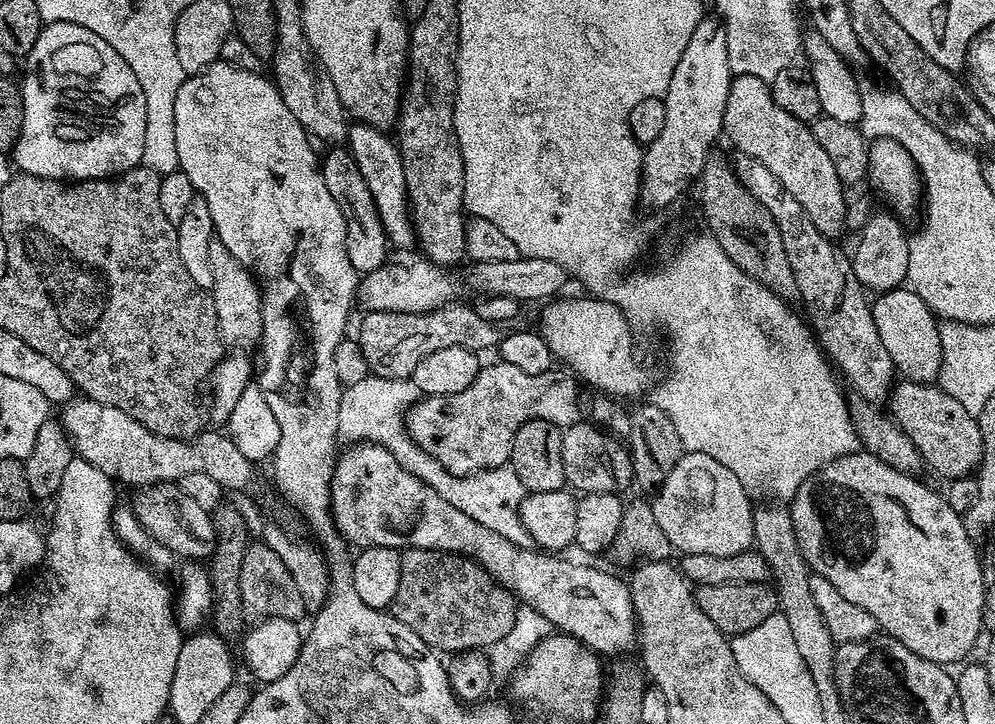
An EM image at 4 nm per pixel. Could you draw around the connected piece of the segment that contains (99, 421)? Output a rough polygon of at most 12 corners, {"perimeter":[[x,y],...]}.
{"perimeter":[[109,404],[63,405],[75,455],[135,486],[210,474],[233,494],[257,465],[223,431],[166,438]]}

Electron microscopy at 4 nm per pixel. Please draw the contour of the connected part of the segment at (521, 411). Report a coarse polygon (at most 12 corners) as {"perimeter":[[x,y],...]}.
{"perimeter":[[485,363],[466,390],[407,411],[421,450],[454,475],[507,465],[514,434],[581,423],[559,370]]}

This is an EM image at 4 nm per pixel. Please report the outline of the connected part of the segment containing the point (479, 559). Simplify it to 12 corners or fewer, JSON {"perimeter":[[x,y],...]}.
{"perimeter":[[380,444],[336,457],[349,545],[470,556],[597,654],[637,647],[627,583],[519,548]]}

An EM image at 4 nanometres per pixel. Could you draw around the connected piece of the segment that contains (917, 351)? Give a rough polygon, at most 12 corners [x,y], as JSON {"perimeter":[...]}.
{"perimeter":[[908,286],[871,305],[897,373],[936,384],[936,313]]}

